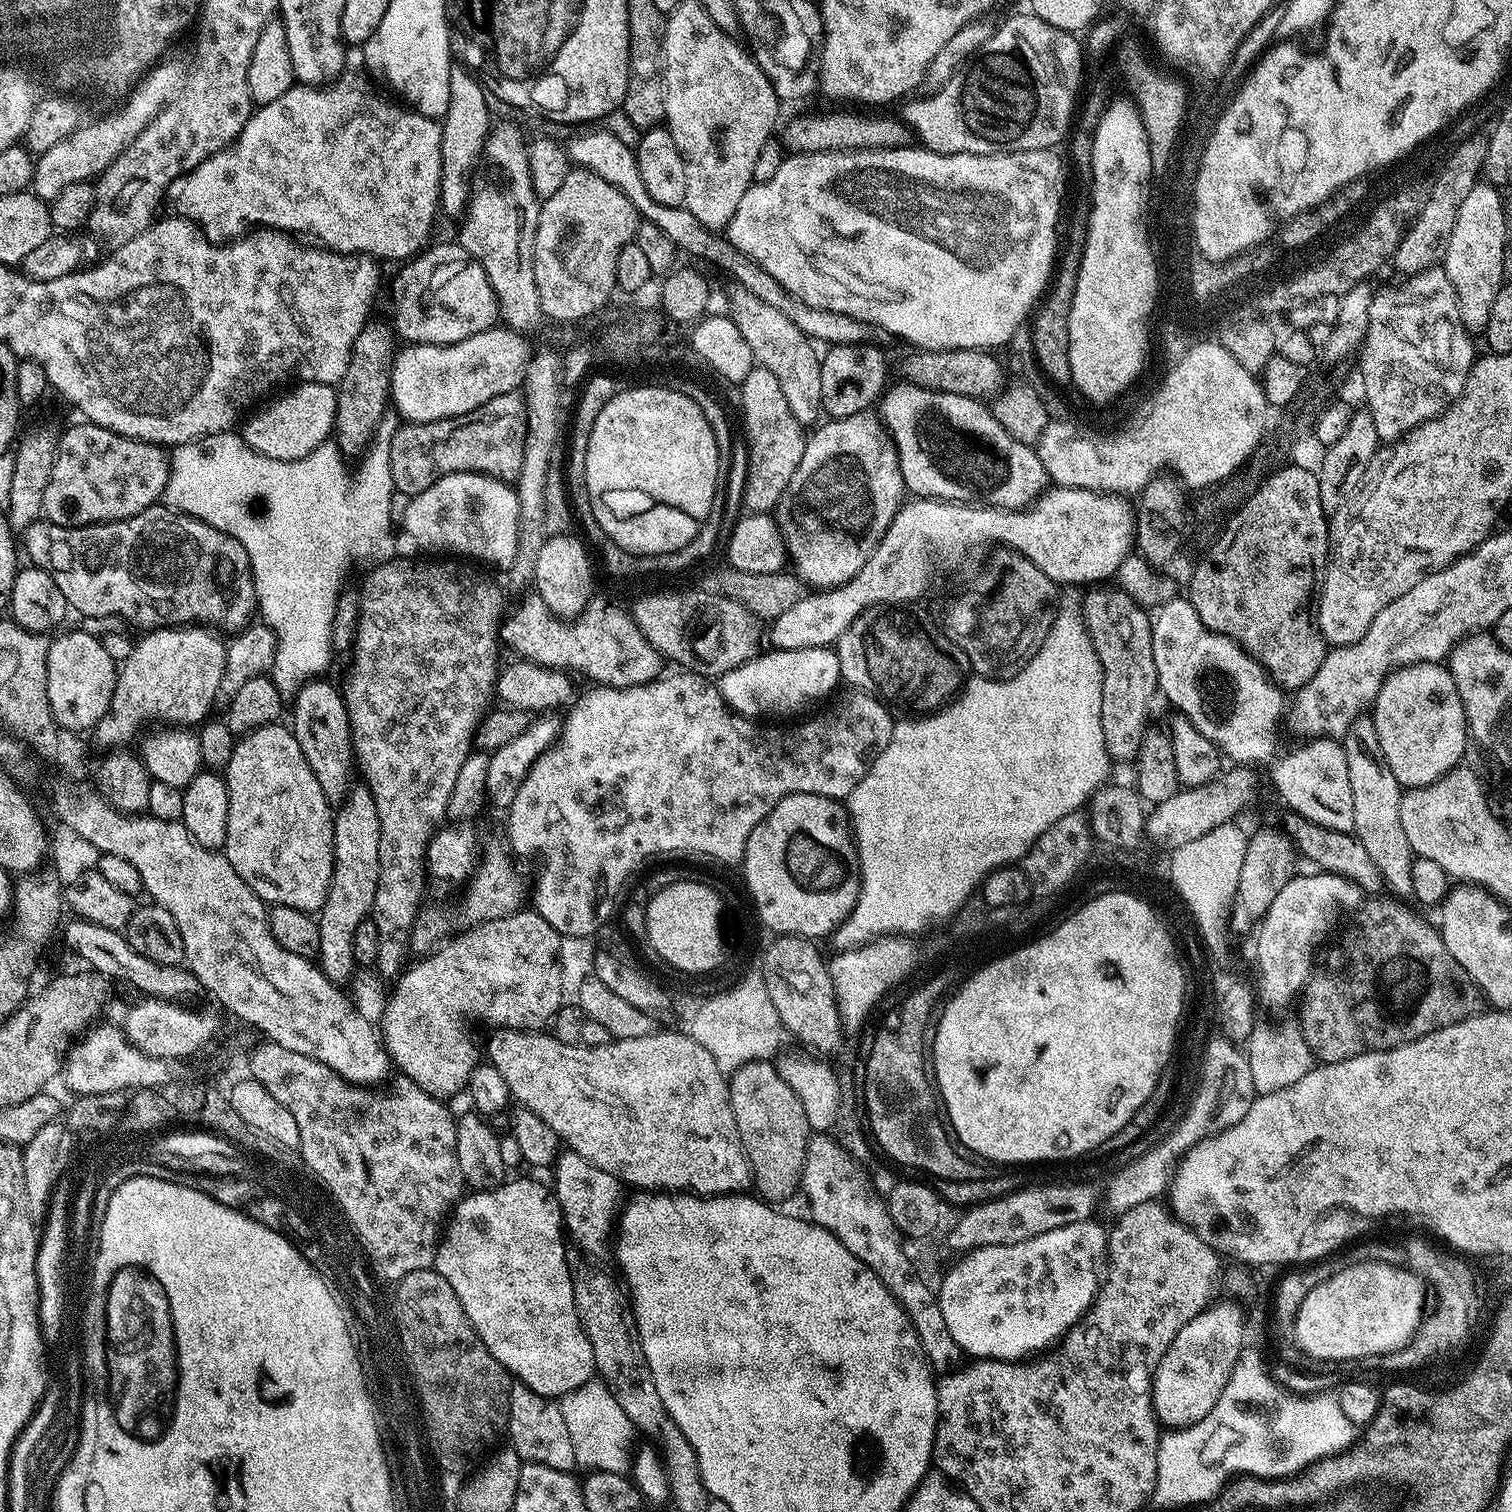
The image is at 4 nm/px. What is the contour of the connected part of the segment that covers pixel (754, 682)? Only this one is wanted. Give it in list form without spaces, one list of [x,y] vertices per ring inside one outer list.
[[[831,647],[806,650],[778,648],[761,651],[750,662],[719,677],[718,687],[732,711],[749,718],[768,718],[764,716],[792,716],[823,696],[831,697],[836,683],[840,684],[841,680],[838,658]]]

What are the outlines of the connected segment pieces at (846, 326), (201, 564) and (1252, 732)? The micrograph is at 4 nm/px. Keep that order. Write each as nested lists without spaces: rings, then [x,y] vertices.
[[[588,132],[585,136],[580,136],[577,140],[567,141],[569,161],[581,169],[598,174],[600,178],[606,178],[610,186],[622,190],[626,198],[635,206],[637,213],[647,223],[658,226],[670,237],[670,242],[681,253],[689,252],[692,256],[697,256],[700,260],[709,260],[716,268],[722,268],[729,272],[735,283],[740,284],[750,294],[755,294],[761,302],[766,302],[769,306],[774,306],[778,314],[783,314],[785,318],[790,318],[802,334],[806,334],[808,339],[813,342],[821,340],[824,346],[835,346],[838,344],[875,344],[885,346],[884,344],[893,343],[894,337],[890,330],[886,330],[877,324],[862,322],[858,318],[850,318],[850,314],[838,314],[838,310],[822,310],[818,306],[810,306],[802,302],[794,294],[790,294],[783,288],[775,278],[762,270],[758,262],[754,262],[749,256],[743,256],[734,245],[728,240],[727,235],[717,234],[702,226],[694,214],[690,214],[688,208],[675,208],[674,206],[662,206],[662,202],[654,202],[650,194],[642,186],[642,174],[638,170],[636,154],[631,143],[627,144],[620,136],[615,136],[612,132]]]
[[[167,506],[144,508],[125,520],[88,524],[85,528],[68,528],[41,518],[24,529],[22,548],[28,551],[32,559],[29,561],[35,567],[46,570],[58,582],[58,590],[62,590],[69,609],[84,616],[121,616],[137,624],[140,630],[188,626],[195,622],[221,633],[235,634],[253,623],[258,612],[252,567],[242,542]]]
[[[1169,598],[1155,609],[1152,645],[1159,695],[1164,695],[1177,708],[1175,711],[1185,716],[1225,757],[1228,755],[1232,762],[1252,762],[1256,756],[1256,748],[1252,744],[1271,742],[1272,735],[1276,732],[1276,719],[1279,718],[1280,711],[1282,716],[1286,708],[1285,693],[1272,683],[1263,666],[1253,656],[1243,652],[1230,638],[1211,632],[1202,618],[1198,618],[1198,610],[1194,610],[1187,598]]]

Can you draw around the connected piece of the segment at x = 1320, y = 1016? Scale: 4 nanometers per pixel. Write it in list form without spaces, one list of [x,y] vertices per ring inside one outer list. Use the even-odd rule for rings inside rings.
[[[1368,898],[1361,903],[1360,907],[1355,909],[1352,925],[1345,930],[1340,936],[1340,941],[1325,954],[1319,957],[1318,963],[1308,975],[1304,987],[1298,996],[1298,1005],[1300,1004],[1300,1020],[1298,1019],[1298,1027],[1301,1034],[1306,1038],[1306,1042],[1310,1046],[1313,1057],[1320,1064],[1333,1064],[1334,1062],[1342,1062],[1346,1058],[1354,1058],[1361,1056],[1367,1052],[1385,1052],[1387,1048],[1397,1048],[1403,1044],[1414,1042],[1418,1038],[1422,1038],[1431,1032],[1437,1032],[1440,1028],[1450,1026],[1454,1022],[1466,1019],[1467,1016],[1474,1016],[1482,1008],[1482,993],[1478,985],[1470,978],[1470,974],[1466,974],[1466,970],[1462,970],[1462,966],[1458,966],[1458,962],[1454,962],[1454,954],[1450,954],[1450,950],[1446,950],[1446,942],[1440,936],[1440,929],[1435,923],[1432,924],[1424,916],[1419,916],[1415,912],[1417,909],[1411,903],[1405,902],[1400,898],[1390,898],[1392,900],[1376,900],[1380,898]]]

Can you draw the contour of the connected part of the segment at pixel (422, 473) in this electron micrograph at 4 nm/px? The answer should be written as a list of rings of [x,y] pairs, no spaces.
[[[519,391],[504,392],[500,396],[490,398],[482,406],[464,416],[448,416],[445,420],[434,422],[404,422],[399,425],[390,442],[390,474],[395,491],[401,491],[409,496],[422,494],[440,477],[449,476],[455,472],[477,472],[483,476],[492,476],[496,480],[515,482],[522,470],[522,458],[528,434],[528,405],[525,397]]]

